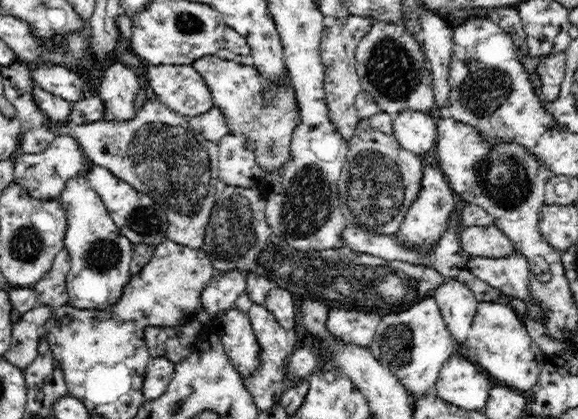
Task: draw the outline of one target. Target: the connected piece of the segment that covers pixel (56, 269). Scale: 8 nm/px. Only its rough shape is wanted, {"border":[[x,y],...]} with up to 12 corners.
{"border":[[61,248],[48,274],[32,288],[39,303],[67,304],[71,256]]}

